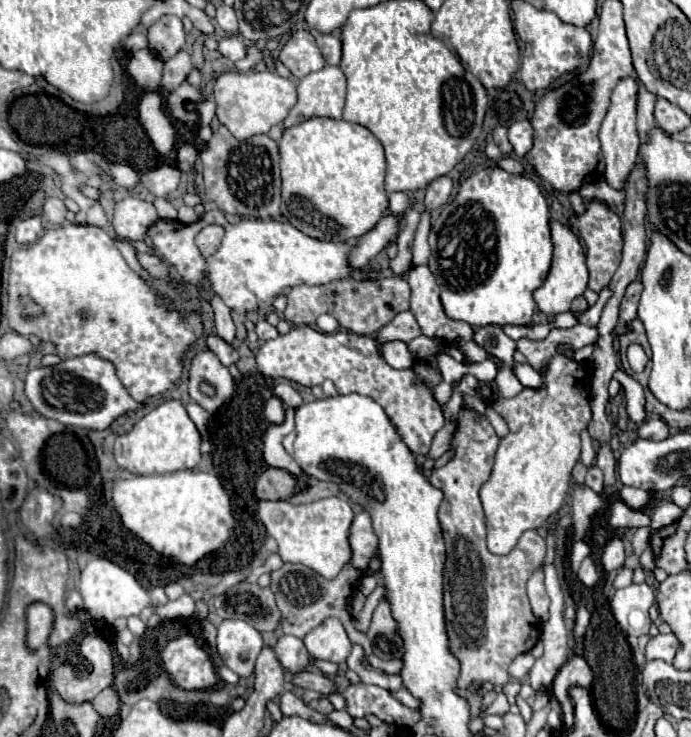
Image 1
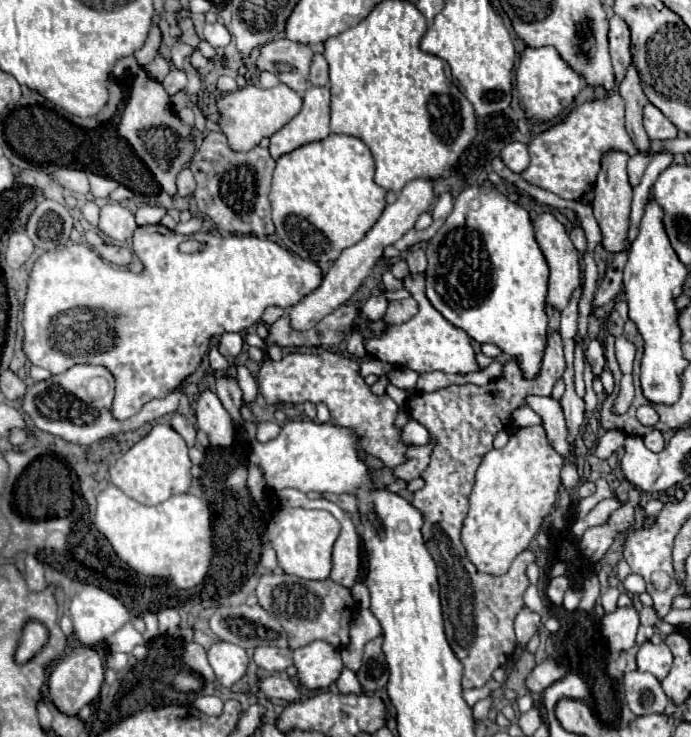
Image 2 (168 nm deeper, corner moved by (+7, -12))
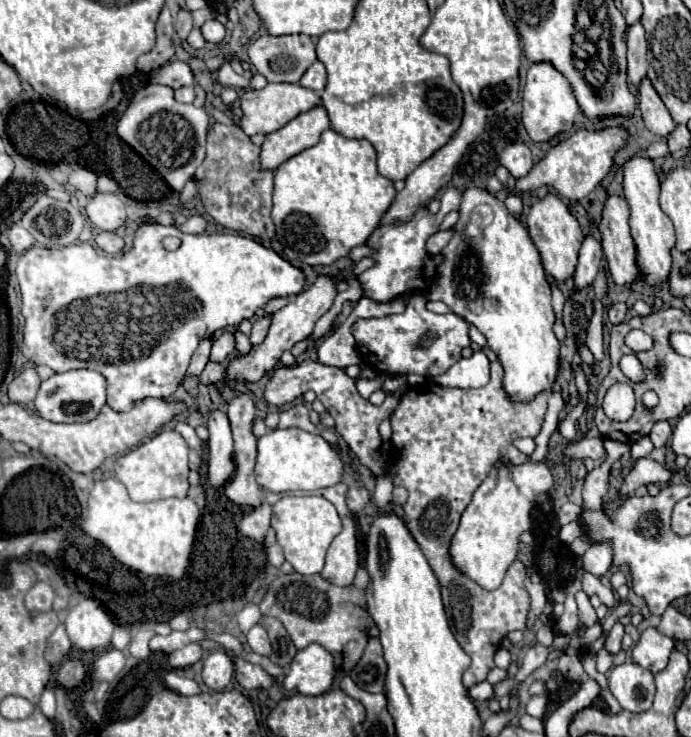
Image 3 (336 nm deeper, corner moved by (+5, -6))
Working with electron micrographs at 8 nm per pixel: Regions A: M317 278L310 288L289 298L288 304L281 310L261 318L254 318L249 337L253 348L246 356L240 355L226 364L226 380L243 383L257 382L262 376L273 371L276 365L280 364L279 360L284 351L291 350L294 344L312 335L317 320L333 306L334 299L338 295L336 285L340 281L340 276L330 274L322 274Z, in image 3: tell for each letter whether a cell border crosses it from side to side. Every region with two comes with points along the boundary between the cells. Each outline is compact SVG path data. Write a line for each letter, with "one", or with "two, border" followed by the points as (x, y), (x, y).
A: two, border (271, 315), (270, 325), (264, 339), (253, 346)

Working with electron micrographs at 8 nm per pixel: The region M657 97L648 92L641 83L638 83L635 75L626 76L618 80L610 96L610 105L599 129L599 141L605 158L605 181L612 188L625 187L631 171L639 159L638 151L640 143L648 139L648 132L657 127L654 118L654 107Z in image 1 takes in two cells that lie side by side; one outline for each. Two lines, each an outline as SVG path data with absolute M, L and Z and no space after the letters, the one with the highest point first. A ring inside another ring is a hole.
M635 75L618 80L610 96L610 105L599 129L599 141L605 158L605 181L612 188L625 187L631 171L639 159L640 139L637 128L638 81Z
M638 83L637 99L637 128L640 143L645 143L648 139L648 132L657 127L657 121L654 118L654 107L657 97L648 92L641 83Z

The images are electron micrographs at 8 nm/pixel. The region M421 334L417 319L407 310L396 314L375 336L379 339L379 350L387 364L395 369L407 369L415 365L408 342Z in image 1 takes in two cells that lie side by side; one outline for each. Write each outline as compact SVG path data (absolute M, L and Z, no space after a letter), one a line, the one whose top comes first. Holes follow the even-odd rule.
M407 310L400 314L396 314L393 320L379 330L379 333L375 336L379 339L379 350L382 351L382 345L384 342L391 340L410 342L421 334L421 328L417 323L417 319L413 316L410 310Z
M402 340L384 342L381 353L387 364L395 369L407 369L415 365L408 342L402 342Z

